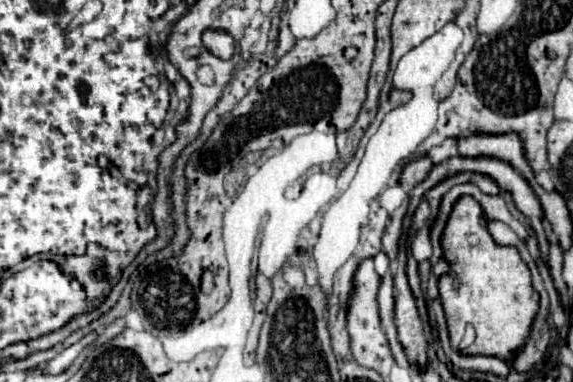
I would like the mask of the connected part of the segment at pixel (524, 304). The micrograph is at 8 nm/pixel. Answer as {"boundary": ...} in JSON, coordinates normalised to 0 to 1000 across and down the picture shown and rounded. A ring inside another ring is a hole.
{"boundary":[[[806,516],[792,531],[792,547],[775,594],[771,657],[775,683],[785,694],[785,715],[768,725],[764,757],[789,908],[799,908],[810,856],[824,846],[831,861],[831,893],[806,924],[894,940],[894,919],[904,919],[925,882],[925,851],[939,819],[942,783],[928,757],[925,704],[911,683],[904,652],[862,636],[838,534],[824,516]],[[792,720],[803,730],[799,751],[792,746]]]}

